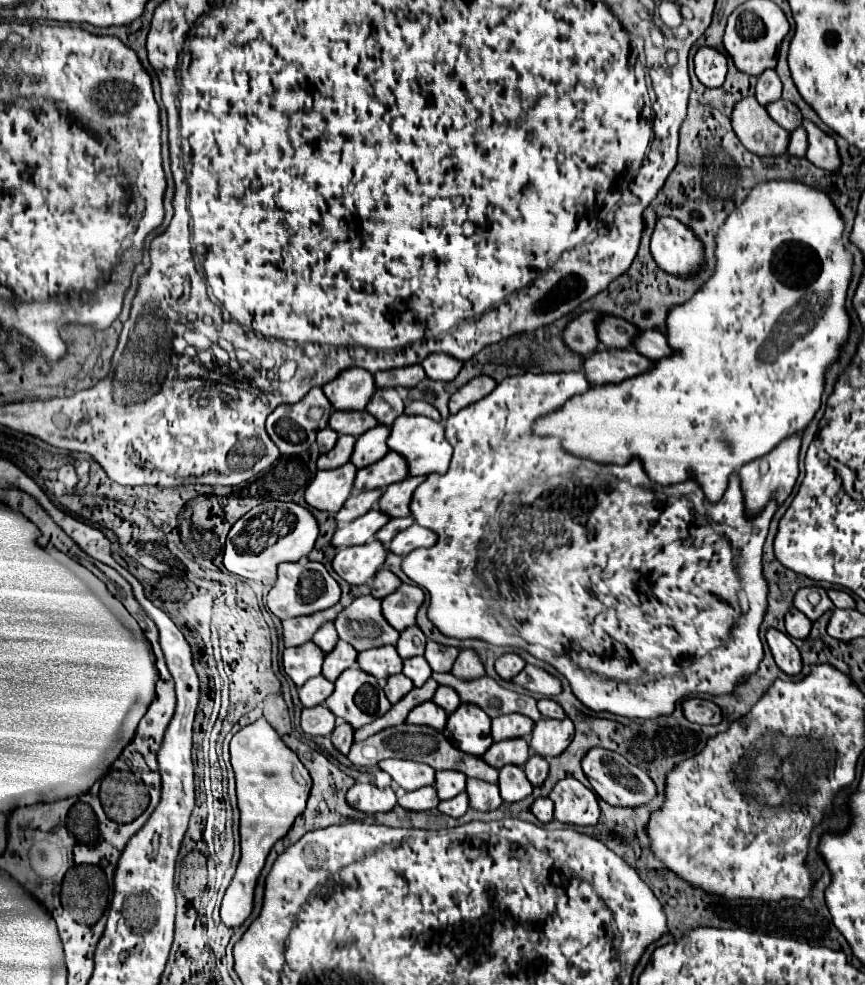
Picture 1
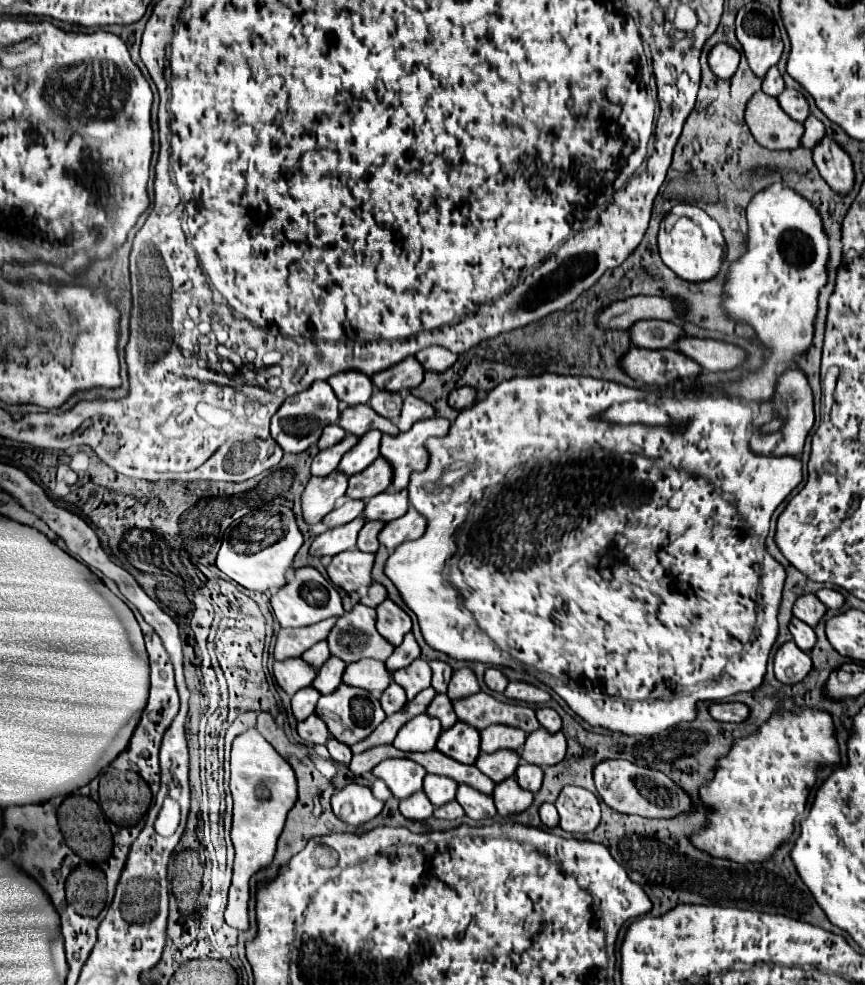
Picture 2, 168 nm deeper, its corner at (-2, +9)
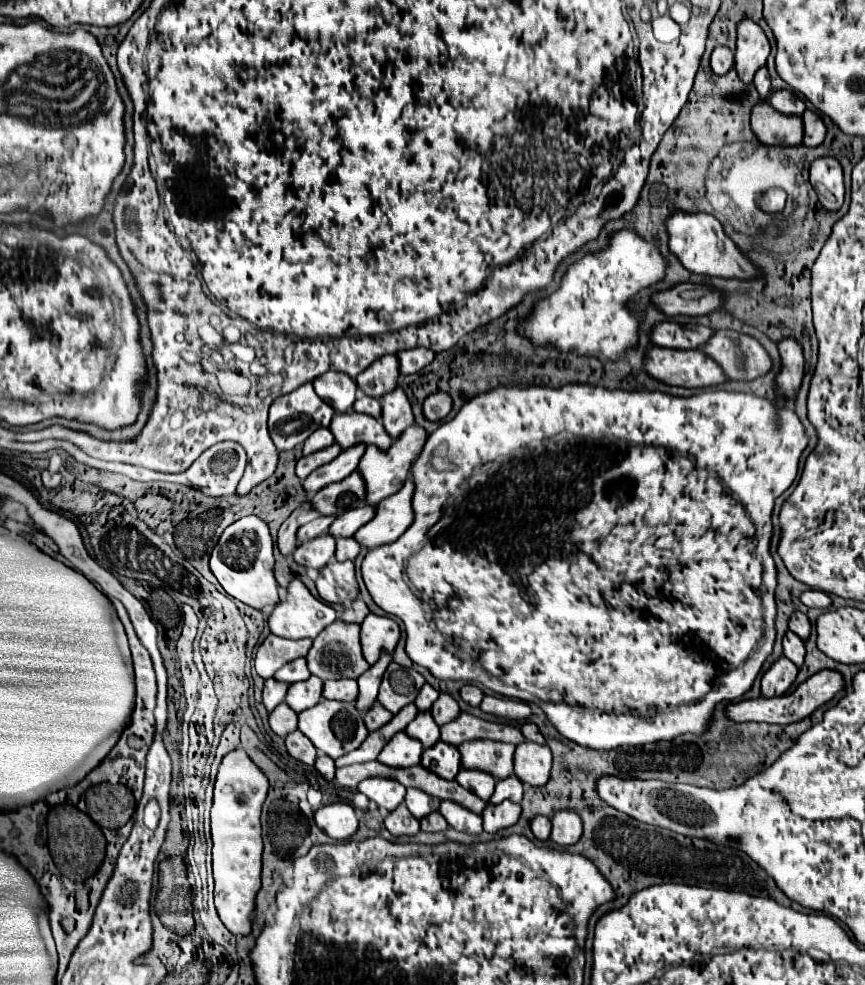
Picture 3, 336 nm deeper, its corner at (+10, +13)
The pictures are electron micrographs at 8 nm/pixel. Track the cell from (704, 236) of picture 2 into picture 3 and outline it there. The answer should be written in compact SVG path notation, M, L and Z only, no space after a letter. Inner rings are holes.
M677 209L667 219L667 235L669 235L669 251L679 259L679 263L689 273L707 277L739 277L739 279L749 279L757 275L755 267L747 261L747 257L723 233L721 223L709 213L685 213Z

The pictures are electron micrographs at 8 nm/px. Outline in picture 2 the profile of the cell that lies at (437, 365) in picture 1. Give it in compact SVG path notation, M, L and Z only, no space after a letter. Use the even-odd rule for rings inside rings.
M431 347L431 349L419 351L415 359L423 365L425 371L443 371L443 369L449 369L457 361L457 355L451 353L449 349Z

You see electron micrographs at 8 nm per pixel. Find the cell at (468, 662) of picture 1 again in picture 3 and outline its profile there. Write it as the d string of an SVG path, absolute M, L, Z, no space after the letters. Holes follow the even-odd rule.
M441 691L441 693L439 693L439 699L437 699L435 705L431 707L431 713L433 713L433 719L437 721L437 725L445 725L447 721L455 719L455 717L461 713L461 709L459 709L457 699L455 699L451 693Z

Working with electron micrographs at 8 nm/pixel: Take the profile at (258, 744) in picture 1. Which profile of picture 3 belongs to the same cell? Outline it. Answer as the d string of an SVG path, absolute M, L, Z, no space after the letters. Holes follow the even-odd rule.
M245 749L229 751L217 773L213 809L211 809L211 837L213 837L213 877L215 877L215 907L221 923L233 935L251 933L251 913L255 895L261 889L261 809L267 799L269 779L257 769Z

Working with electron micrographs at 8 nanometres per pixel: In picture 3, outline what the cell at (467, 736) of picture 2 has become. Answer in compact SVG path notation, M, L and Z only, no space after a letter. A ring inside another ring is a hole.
M439 741L439 745L435 745L431 749L425 749L421 761L425 767L429 767L433 773L437 773L443 779L453 779L457 775L457 771L461 769L459 749L455 749L455 745L447 745L443 741Z

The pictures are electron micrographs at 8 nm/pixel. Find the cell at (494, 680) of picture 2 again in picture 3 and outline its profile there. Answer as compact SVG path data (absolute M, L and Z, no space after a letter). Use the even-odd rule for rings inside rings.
M465 683L463 687L461 687L461 699L463 701L467 701L469 705L479 705L481 703L481 699L483 699L483 691L477 687L477 685L471 685L471 683Z

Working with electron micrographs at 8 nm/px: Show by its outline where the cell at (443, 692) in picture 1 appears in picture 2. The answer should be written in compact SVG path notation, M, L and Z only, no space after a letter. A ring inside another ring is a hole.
M437 695L431 705L427 707L427 715L429 717L435 717L441 721L441 729L447 731L455 725L457 717L455 717L455 711L453 711L453 703L449 701L447 695Z

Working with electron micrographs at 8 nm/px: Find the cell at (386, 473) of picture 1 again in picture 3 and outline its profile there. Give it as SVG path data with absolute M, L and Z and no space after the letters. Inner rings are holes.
M359 471L351 473L351 477L345 477L343 481L337 481L335 485L327 485L327 489L321 489L311 497L311 503L321 515L341 515L353 507L359 507L365 503L365 481Z

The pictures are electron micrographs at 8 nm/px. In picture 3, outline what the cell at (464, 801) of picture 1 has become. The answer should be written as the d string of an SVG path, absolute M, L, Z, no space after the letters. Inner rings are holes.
M435 811L435 813L429 813L427 817L423 817L421 821L421 831L445 831L449 825L447 825L447 819Z

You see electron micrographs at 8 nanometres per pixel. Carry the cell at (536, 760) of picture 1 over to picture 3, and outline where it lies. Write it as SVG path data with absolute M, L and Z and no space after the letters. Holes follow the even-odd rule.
M511 775L511 777L507 777L507 781L497 781L495 793L489 801L499 803L499 801L505 801L505 799L511 799L511 801L519 803L521 797L523 797L523 783L519 781L519 777Z

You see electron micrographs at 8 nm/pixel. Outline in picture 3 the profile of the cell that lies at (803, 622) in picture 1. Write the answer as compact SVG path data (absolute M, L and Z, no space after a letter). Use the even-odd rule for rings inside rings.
M787 631L785 637L783 637L783 653L797 667L801 667L803 665L803 659L805 659L805 645L803 645L803 641L799 637L795 637L795 633Z

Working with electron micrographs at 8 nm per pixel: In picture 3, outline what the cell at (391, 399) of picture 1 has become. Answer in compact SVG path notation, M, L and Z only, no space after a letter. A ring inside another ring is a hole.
M363 393L357 395L357 401L355 401L353 409L357 413L365 413L365 415L371 415L375 419L381 419L381 403L377 399L373 399L373 397L363 395Z

